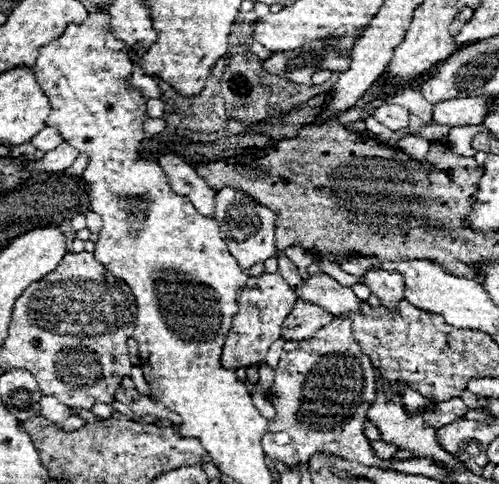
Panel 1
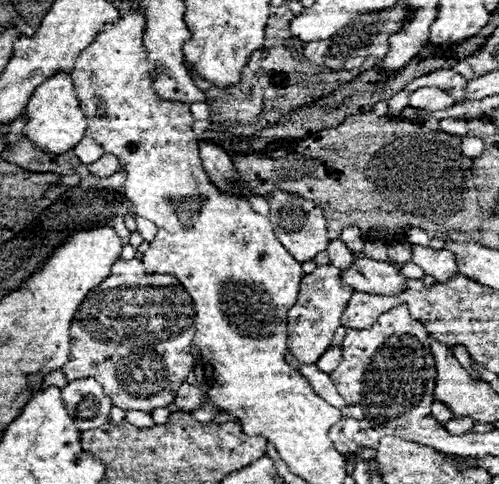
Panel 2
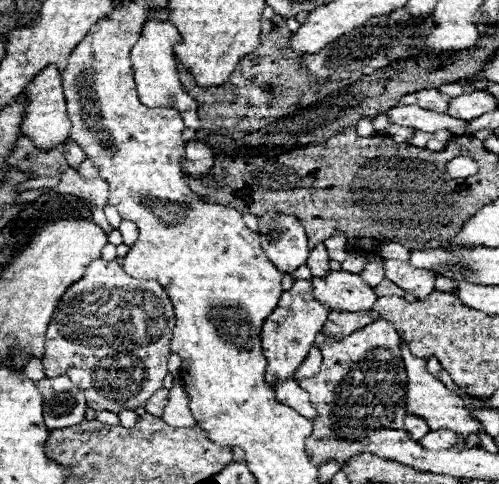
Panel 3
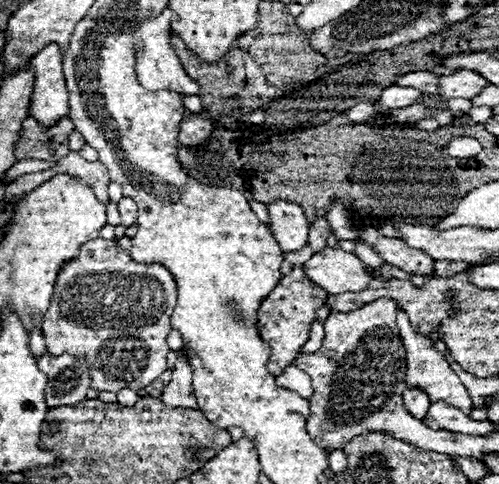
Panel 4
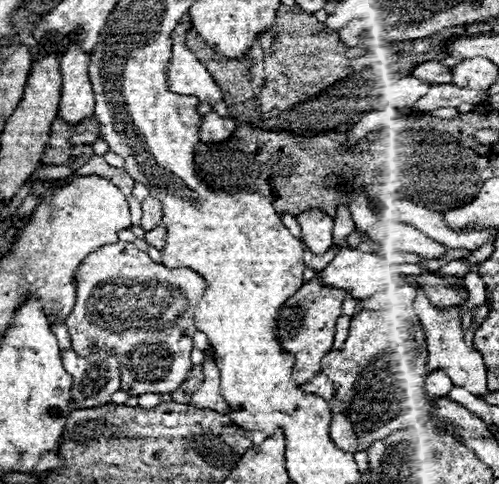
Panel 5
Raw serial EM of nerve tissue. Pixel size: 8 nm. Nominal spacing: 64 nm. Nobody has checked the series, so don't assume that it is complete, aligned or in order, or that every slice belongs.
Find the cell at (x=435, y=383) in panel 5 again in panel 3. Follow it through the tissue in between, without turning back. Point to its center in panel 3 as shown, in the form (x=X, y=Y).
(x=417, y=429)

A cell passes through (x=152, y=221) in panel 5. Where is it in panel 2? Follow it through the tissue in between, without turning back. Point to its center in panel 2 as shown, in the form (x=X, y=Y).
(x=146, y=228)

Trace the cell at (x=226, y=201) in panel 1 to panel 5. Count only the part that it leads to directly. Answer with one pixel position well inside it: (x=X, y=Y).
(x=316, y=227)

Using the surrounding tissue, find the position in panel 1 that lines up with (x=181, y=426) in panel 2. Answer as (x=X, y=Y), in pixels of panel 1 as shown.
(x=113, y=422)

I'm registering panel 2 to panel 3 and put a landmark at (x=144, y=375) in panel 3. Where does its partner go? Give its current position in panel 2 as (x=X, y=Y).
(x=169, y=370)

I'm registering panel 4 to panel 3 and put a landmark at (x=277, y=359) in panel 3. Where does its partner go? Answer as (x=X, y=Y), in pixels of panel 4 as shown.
(x=278, y=341)

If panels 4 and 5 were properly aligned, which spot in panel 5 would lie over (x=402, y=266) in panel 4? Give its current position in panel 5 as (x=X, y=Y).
(x=424, y=256)

